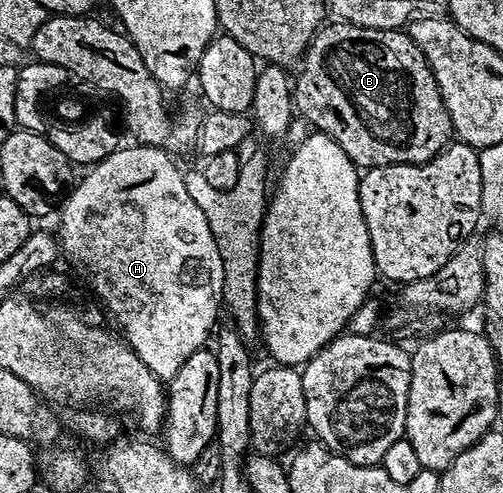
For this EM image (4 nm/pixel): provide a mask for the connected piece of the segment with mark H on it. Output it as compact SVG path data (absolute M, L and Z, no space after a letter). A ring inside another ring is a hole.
M131 143L131 146L116 149L113 155L109 155L101 163L90 166L83 178L78 178L77 184L68 193L66 201L61 206L59 217L59 229L57 228L57 240L61 246L61 253L64 258L68 257L77 268L83 272L85 280L91 284L93 292L99 296L103 309L115 320L114 328L121 331L121 336L128 347L153 371L153 375L164 383L170 383L173 375L181 371L185 359L193 355L193 351L204 348L212 340L213 330L216 328L215 320L221 317L221 306L223 305L223 288L225 287L225 267L214 241L213 231L210 230L209 220L205 219L205 211L193 203L193 195L185 191L183 173L175 166L175 161L170 152L160 149L158 145L140 145Z

